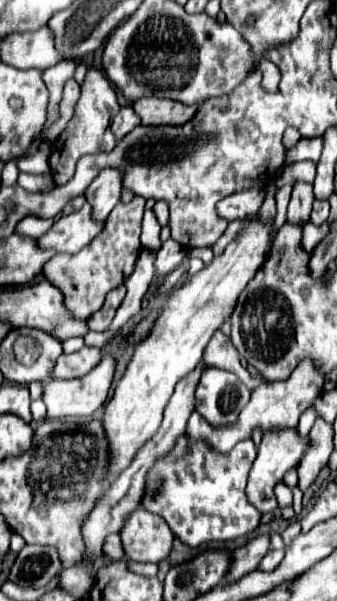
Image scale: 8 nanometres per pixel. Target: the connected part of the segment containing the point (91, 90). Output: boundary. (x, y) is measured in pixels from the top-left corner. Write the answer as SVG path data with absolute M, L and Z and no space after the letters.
M89 68L87 78L81 84L81 96L75 104L75 116L67 124L65 132L61 132L61 136L57 138L55 154L51 154L51 160L49 160L51 174L57 186L67 184L73 178L75 164L81 156L97 154L97 152L111 152L115 148L115 138L109 132L109 124L111 124L113 114L117 114L117 110L119 110L119 102L117 102L115 86L109 82L109 78L101 70Z

